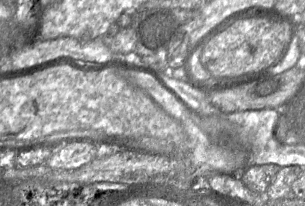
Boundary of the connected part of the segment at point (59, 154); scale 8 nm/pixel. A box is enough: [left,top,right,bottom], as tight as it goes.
[46,142,98,170]

